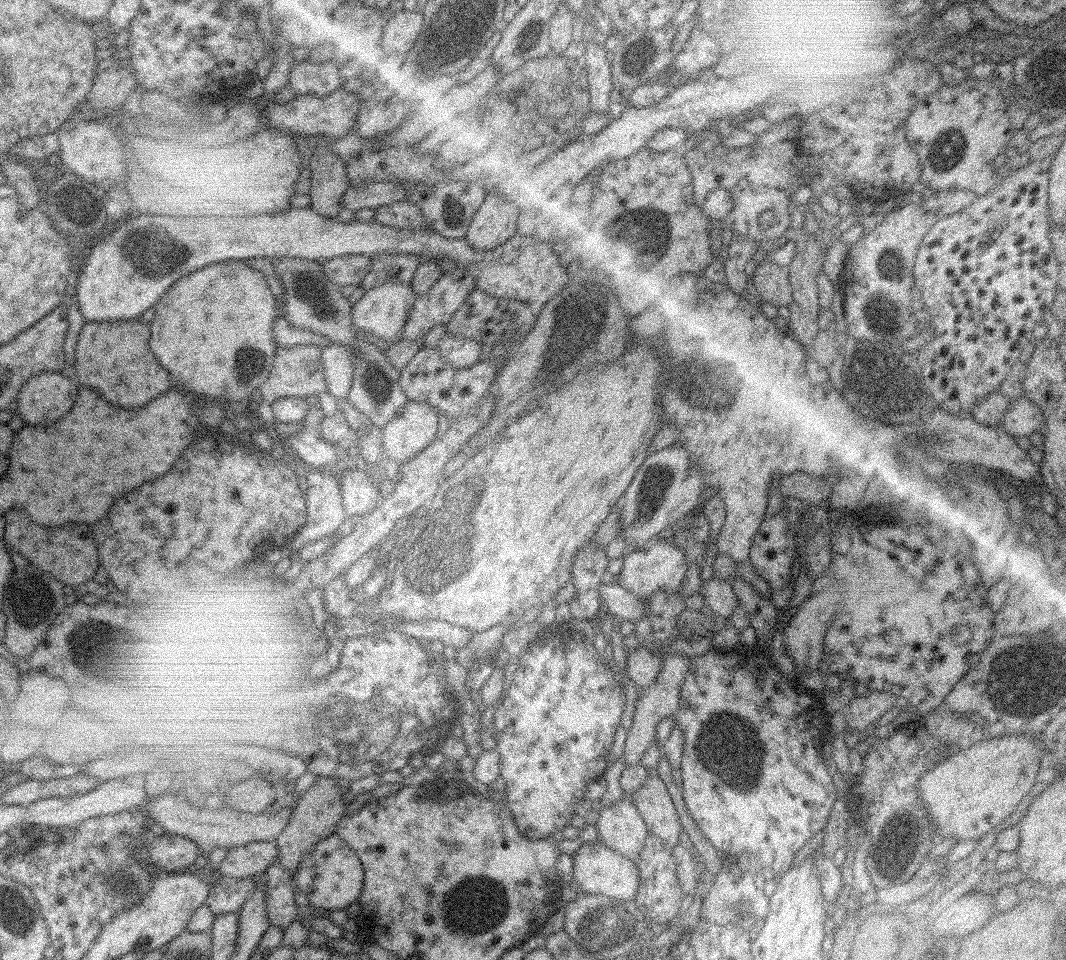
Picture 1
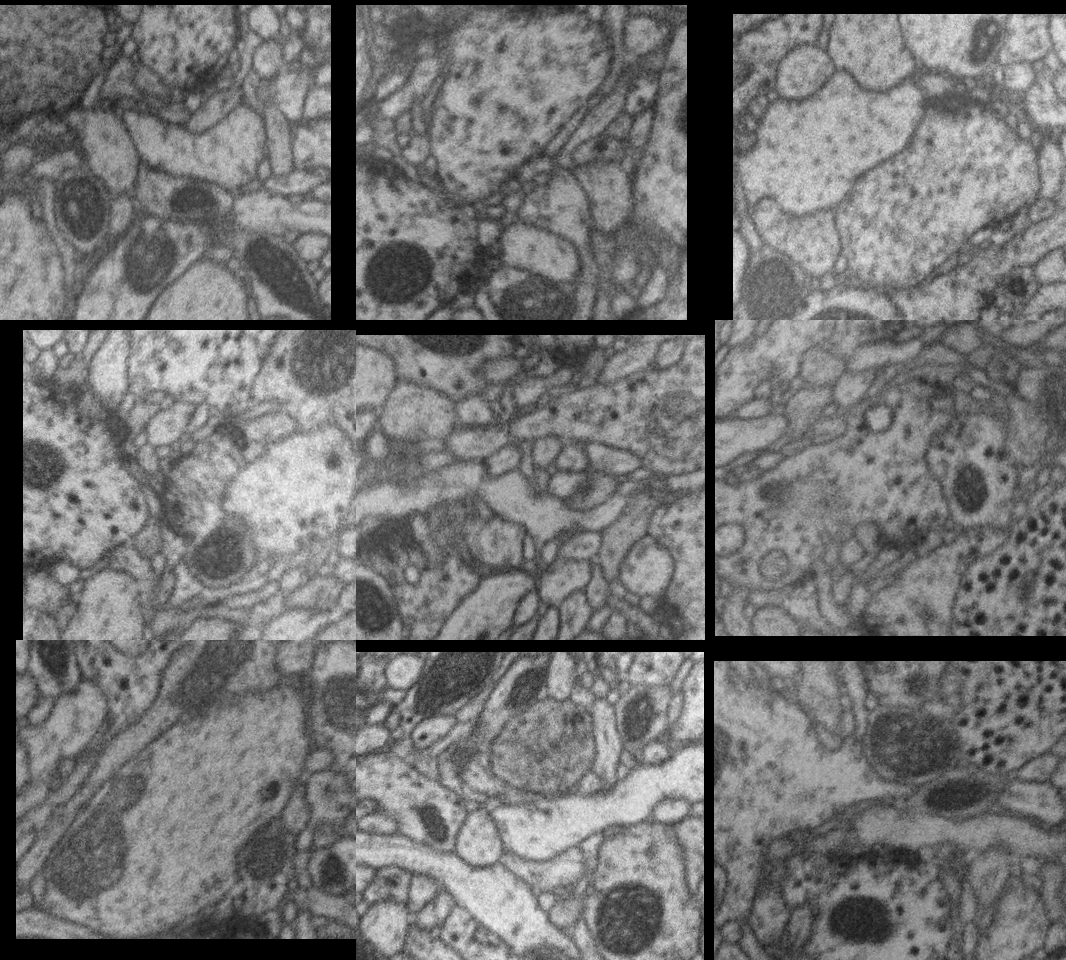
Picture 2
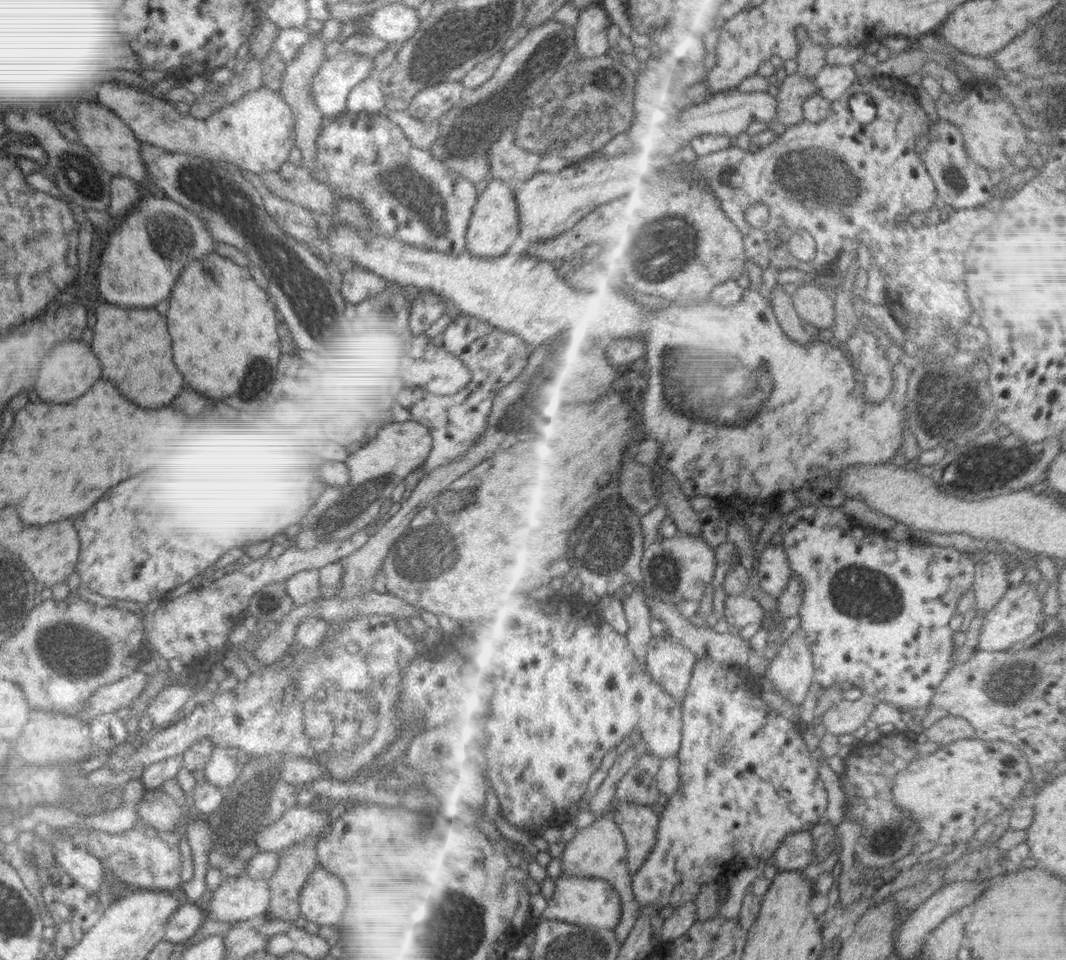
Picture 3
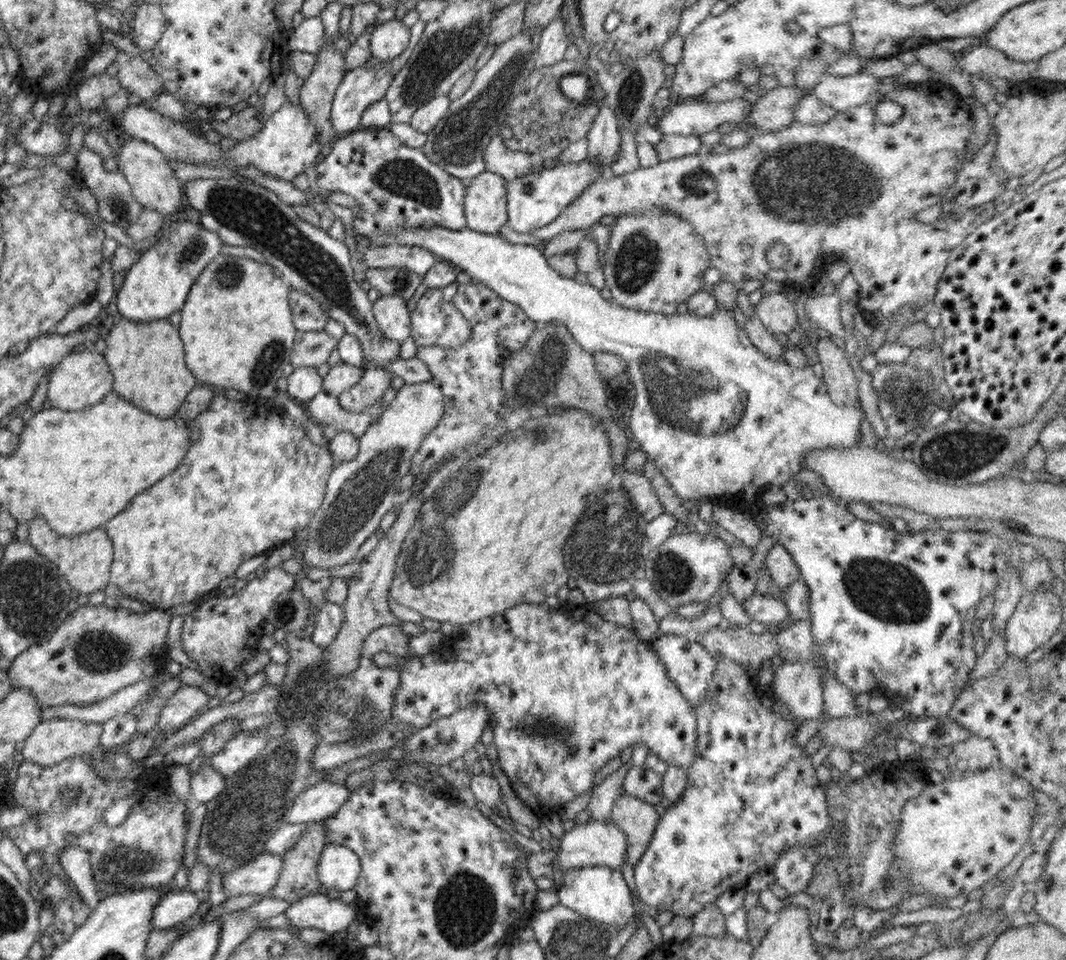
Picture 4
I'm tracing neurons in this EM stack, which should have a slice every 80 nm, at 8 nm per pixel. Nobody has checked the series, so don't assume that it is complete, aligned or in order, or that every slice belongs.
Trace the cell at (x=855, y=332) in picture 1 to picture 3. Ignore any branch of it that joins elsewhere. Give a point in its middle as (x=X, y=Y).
(x=849, y=182)

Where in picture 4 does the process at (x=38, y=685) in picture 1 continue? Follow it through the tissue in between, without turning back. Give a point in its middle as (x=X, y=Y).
(x=11, y=721)

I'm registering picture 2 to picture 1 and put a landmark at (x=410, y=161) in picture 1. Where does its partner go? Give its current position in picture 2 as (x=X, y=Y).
(x=395, y=777)

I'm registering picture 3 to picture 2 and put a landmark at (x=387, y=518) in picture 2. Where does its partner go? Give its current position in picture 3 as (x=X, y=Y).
(x=26, y=829)

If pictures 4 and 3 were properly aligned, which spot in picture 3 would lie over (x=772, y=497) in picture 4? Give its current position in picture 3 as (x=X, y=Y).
(x=778, y=500)

